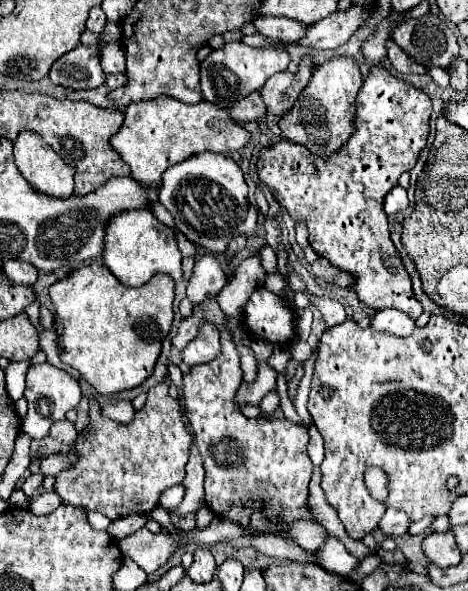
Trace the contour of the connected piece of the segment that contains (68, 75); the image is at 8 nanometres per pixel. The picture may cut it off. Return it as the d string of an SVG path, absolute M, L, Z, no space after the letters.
M78 45L68 55L62 55L48 73L54 85L68 89L92 89L106 81L106 75L100 67L98 51Z

